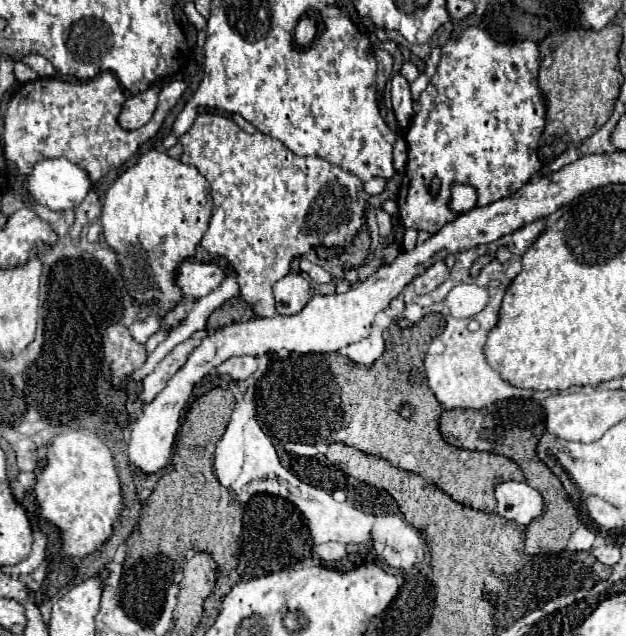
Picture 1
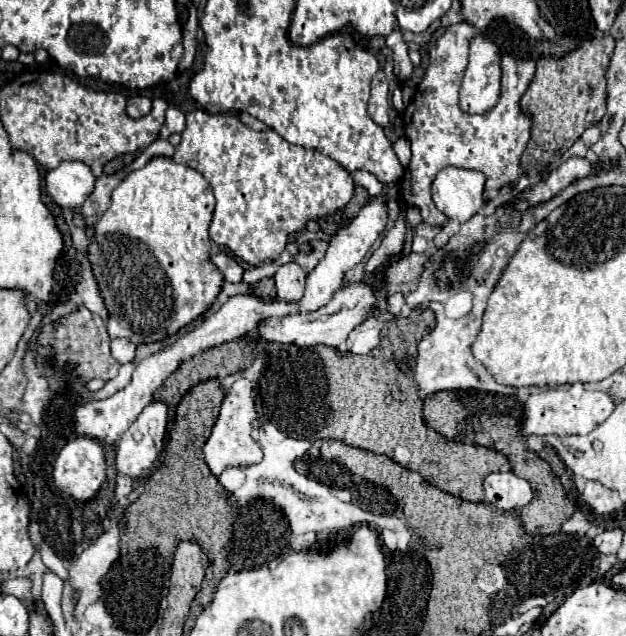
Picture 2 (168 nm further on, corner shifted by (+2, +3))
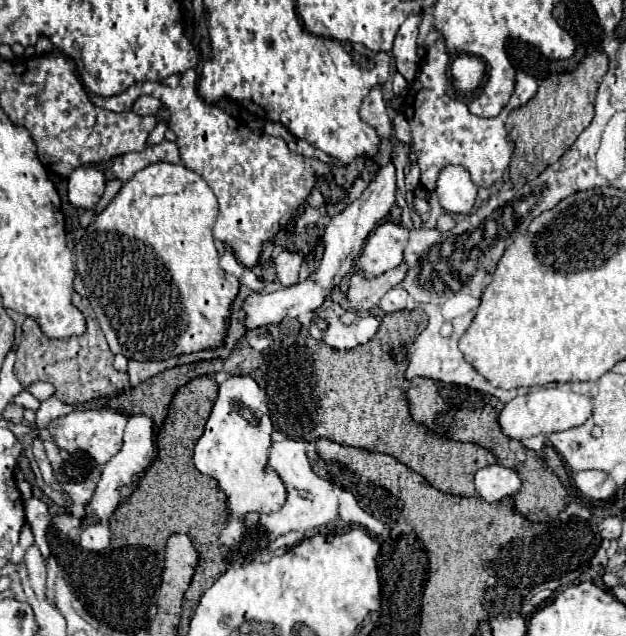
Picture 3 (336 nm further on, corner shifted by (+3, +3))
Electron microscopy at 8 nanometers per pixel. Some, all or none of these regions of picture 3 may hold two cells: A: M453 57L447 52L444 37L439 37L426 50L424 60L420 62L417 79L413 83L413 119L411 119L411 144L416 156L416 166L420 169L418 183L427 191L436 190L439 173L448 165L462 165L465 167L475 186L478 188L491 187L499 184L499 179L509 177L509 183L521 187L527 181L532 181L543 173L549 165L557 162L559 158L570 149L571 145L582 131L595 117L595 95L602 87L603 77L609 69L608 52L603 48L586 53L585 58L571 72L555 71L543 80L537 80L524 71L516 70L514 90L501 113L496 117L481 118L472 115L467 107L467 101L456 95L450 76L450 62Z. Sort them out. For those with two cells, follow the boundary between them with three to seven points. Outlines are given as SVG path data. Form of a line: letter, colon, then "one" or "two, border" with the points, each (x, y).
A: two, border (539, 81), (532, 96), (513, 108), (506, 117), (506, 133), (514, 142), (507, 174)

